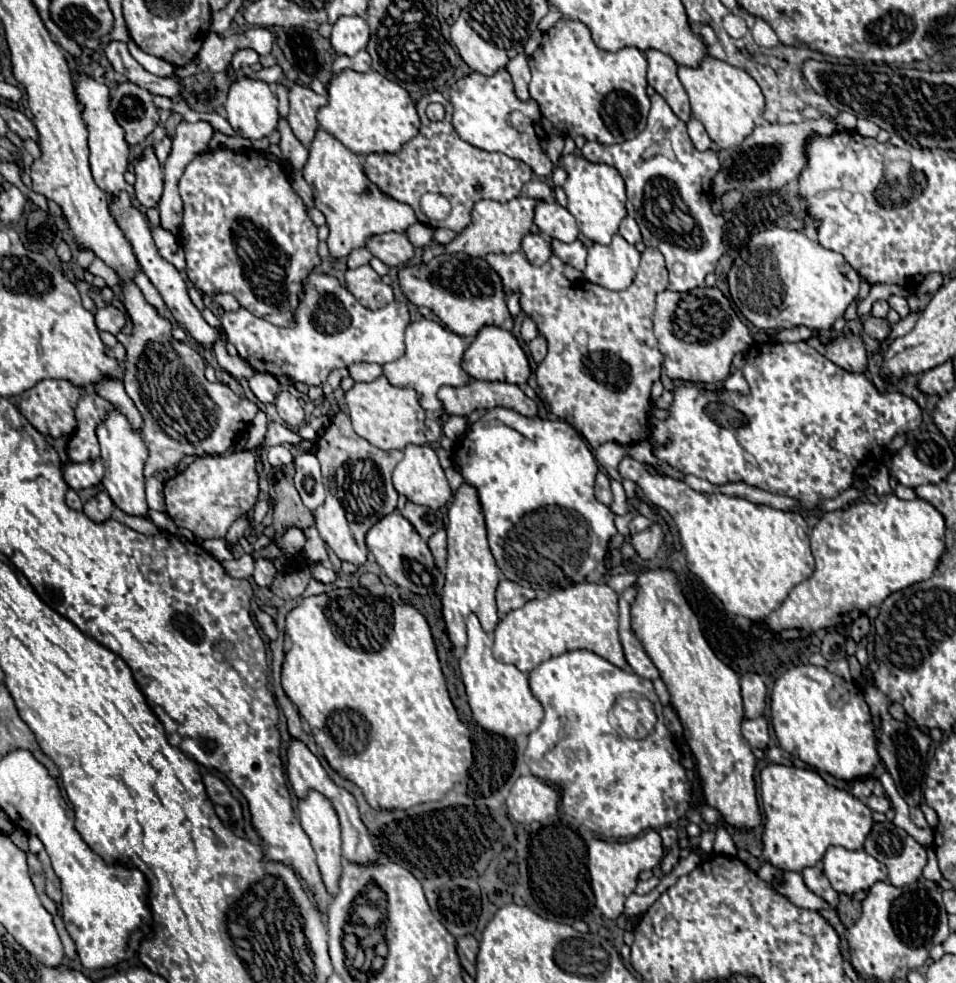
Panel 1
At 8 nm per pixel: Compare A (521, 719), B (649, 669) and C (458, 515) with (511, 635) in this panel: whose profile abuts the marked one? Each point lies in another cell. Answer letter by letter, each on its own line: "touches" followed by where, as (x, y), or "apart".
A: touches (505, 662)
B: touches (618, 633)
C: touches (496, 626)

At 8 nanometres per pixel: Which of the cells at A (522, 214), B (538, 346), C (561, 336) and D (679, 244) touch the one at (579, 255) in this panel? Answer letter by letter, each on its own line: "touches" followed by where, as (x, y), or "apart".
A: apart
B: apart
C: touches (559, 258)
D: apart

